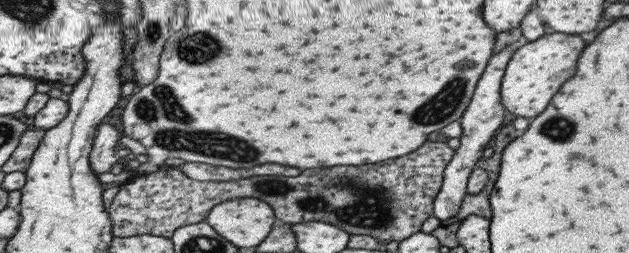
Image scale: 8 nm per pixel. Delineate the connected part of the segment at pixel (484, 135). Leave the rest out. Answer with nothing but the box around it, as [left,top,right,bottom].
[432,43,519,221]

